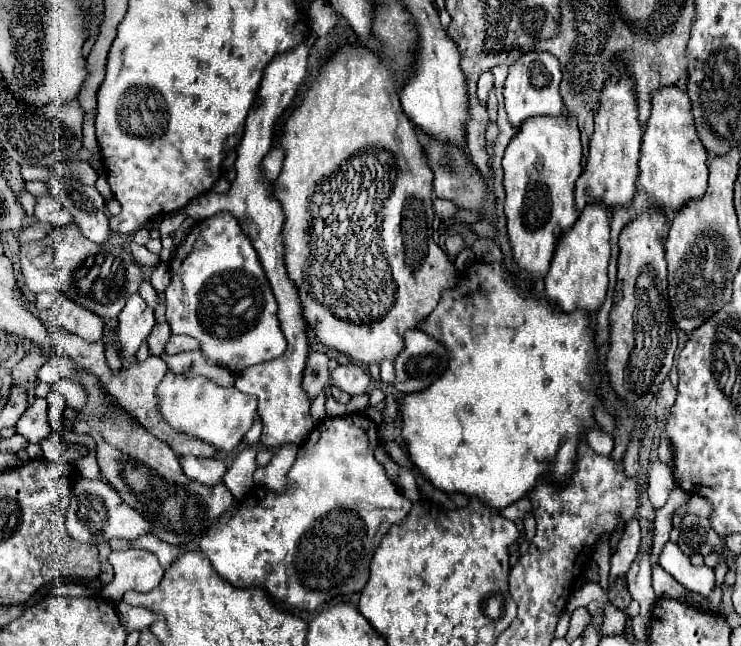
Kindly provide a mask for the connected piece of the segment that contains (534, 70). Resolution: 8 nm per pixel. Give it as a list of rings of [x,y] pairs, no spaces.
[[[528,52],[516,64],[510,66],[508,78],[504,82],[504,100],[506,100],[506,114],[510,124],[518,130],[524,120],[534,116],[562,116],[564,104],[558,94],[560,86],[560,64],[552,54],[546,52]]]

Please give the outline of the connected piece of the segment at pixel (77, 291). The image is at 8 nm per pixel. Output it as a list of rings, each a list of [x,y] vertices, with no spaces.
[[[78,226],[56,228],[42,240],[24,244],[20,248],[20,264],[24,284],[32,294],[60,292],[100,318],[116,318],[130,294],[134,294],[142,282],[140,266],[124,248],[120,254],[120,248],[114,244],[98,246],[90,242]]]

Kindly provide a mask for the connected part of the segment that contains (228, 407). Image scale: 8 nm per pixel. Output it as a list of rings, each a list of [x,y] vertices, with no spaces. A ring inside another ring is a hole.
[[[168,370],[156,388],[158,410],[172,430],[194,436],[220,452],[232,452],[250,430],[257,416],[257,399],[238,392],[234,386],[224,388],[204,376],[182,376]]]

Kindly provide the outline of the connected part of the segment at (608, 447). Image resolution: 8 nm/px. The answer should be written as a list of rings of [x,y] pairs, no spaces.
[[[590,428],[590,430],[586,430],[584,432],[584,440],[592,446],[592,450],[596,454],[608,456],[614,450],[614,438],[608,432],[604,432],[602,428]]]

